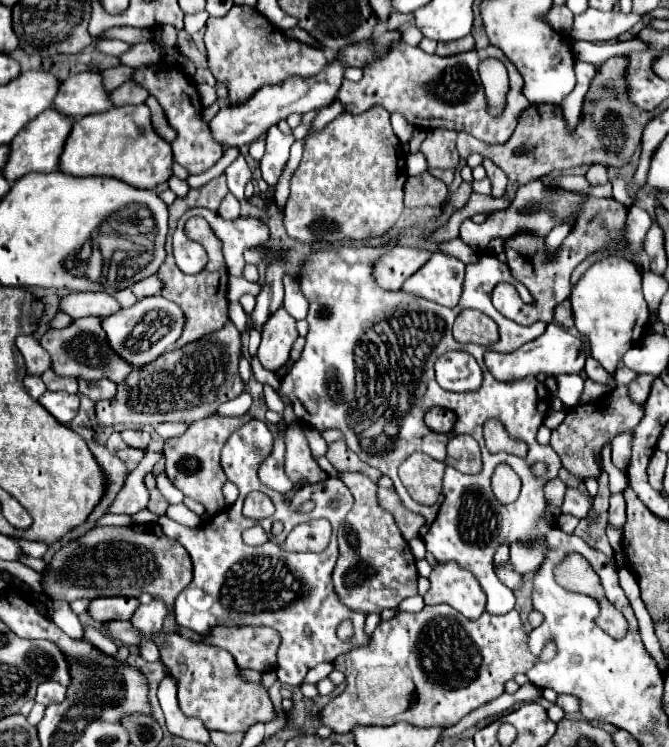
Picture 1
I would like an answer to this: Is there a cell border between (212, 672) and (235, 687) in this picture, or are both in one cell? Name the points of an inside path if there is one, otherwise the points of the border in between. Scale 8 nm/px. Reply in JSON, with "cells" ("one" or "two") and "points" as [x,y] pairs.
{"cells":"one","points":[[224,677]]}

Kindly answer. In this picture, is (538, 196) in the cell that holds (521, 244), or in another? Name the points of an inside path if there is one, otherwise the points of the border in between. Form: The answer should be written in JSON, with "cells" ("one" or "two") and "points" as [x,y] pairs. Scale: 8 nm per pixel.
{"cells":"two","points":[[504,240],[516,236],[517,234],[519,234],[519,232],[522,232],[523,230],[529,231],[531,234],[536,234],[539,238],[545,238]]}

